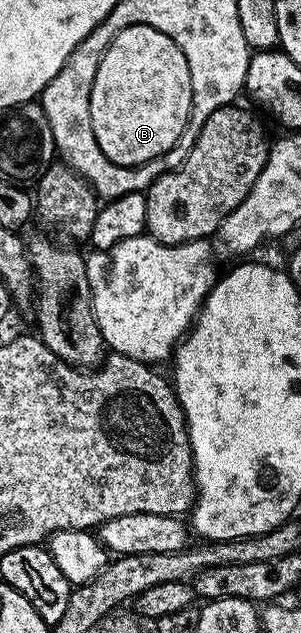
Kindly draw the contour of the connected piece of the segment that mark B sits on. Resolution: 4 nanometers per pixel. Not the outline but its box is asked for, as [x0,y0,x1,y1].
[95,27,196,171]

